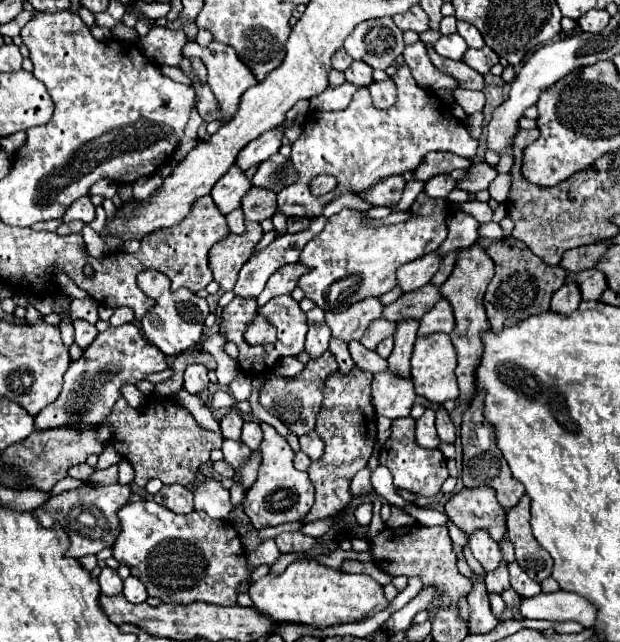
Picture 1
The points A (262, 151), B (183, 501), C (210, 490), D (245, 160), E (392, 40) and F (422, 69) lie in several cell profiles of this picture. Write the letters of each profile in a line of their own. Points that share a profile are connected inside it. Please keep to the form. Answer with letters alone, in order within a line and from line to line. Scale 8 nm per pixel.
A D
B
C
E
F

